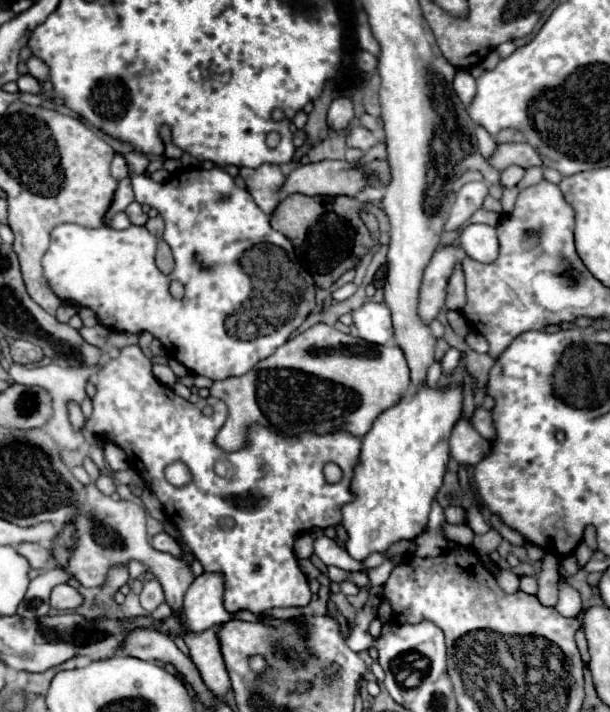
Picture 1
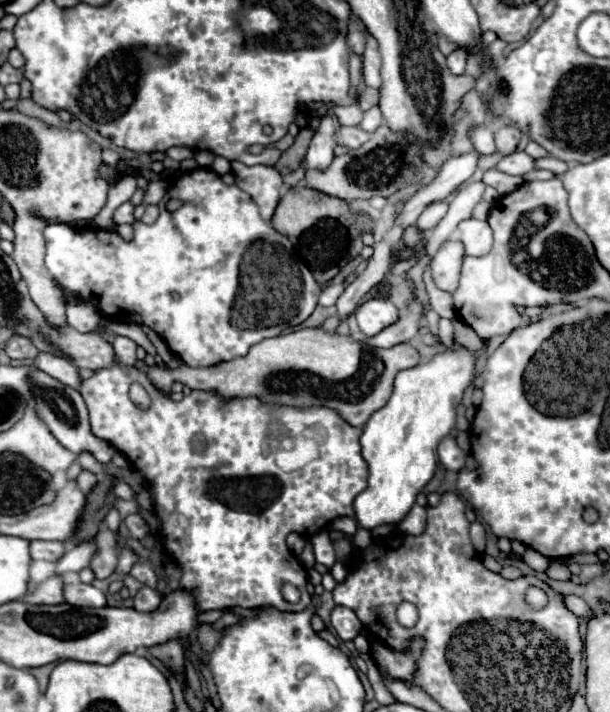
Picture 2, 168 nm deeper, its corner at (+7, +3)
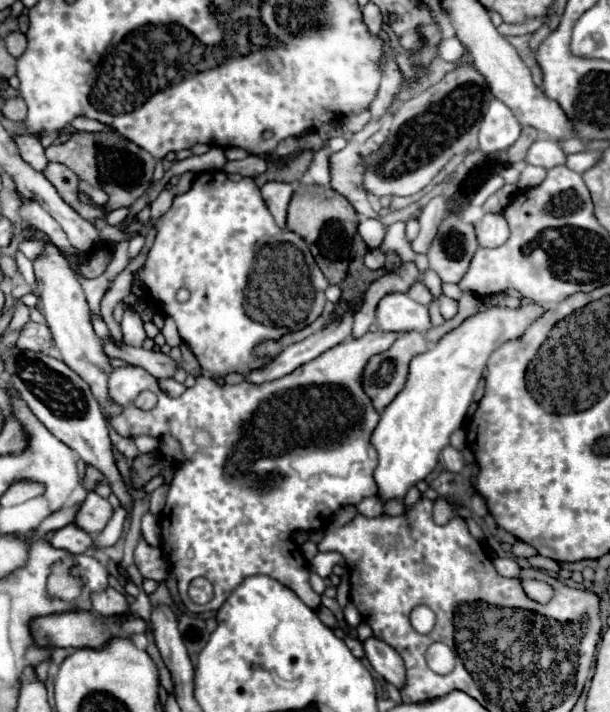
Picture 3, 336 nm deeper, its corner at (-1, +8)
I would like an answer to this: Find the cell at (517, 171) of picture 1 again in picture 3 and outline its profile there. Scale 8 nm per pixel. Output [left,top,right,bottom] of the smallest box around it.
[526,140,566,168]

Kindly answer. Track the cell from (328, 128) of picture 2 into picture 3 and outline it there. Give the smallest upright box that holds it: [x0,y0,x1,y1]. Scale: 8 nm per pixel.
[308,148,330,186]

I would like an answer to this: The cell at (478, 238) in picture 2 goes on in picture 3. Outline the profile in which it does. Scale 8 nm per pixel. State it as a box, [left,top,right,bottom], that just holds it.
[474,212,510,248]

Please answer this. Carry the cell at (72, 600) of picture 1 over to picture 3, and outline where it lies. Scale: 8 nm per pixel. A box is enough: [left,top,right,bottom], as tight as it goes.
[92,588,130,620]

